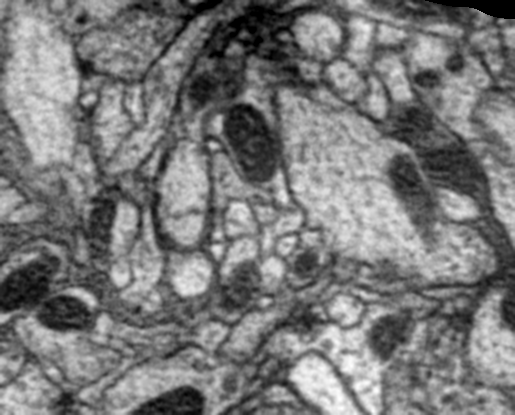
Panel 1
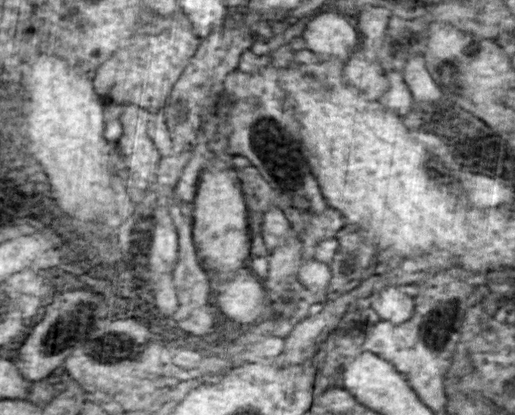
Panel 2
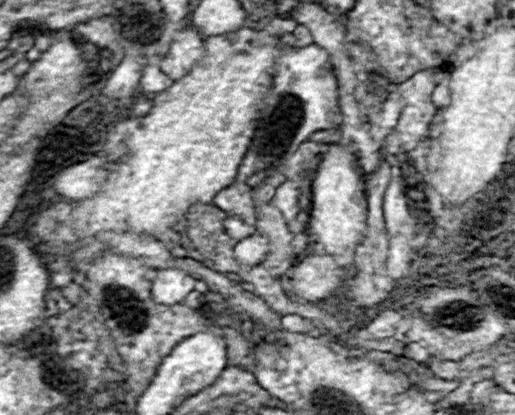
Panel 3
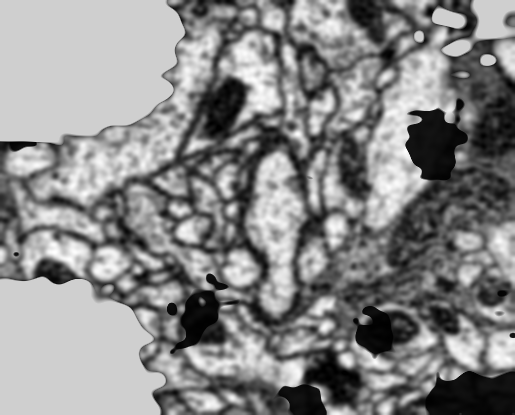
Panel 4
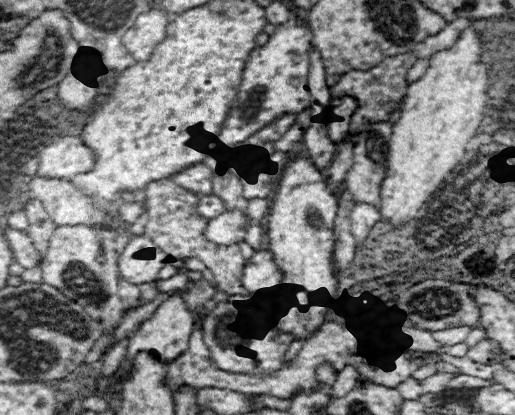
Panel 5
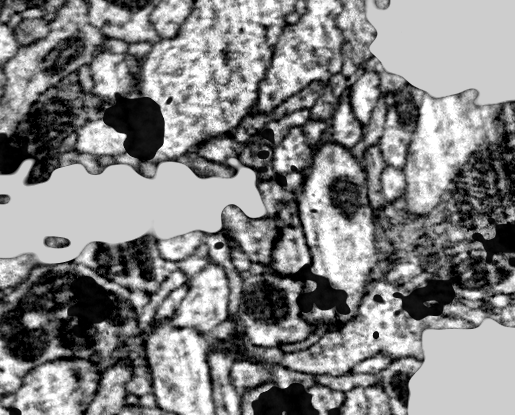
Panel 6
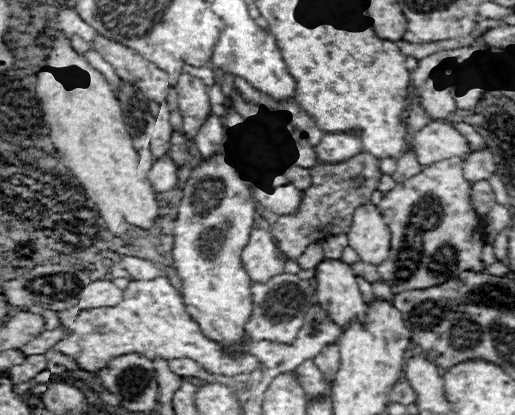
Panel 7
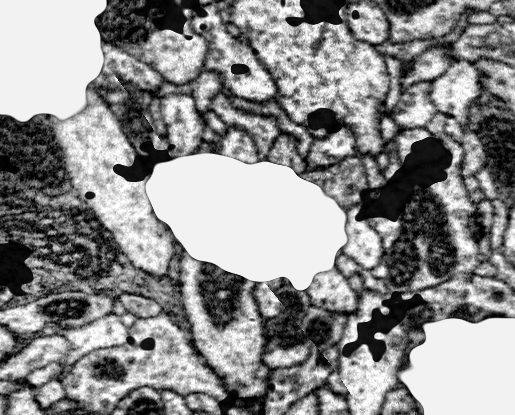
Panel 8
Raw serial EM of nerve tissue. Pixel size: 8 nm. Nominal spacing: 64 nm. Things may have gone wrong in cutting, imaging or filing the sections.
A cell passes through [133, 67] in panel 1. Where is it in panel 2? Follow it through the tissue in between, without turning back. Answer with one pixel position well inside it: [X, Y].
[143, 74]

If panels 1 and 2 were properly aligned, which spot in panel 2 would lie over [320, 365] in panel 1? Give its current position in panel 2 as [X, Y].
[377, 365]

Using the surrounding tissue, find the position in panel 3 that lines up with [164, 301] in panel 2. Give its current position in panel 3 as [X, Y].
[399, 271]

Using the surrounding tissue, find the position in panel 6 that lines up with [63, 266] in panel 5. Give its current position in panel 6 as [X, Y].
[97, 247]

